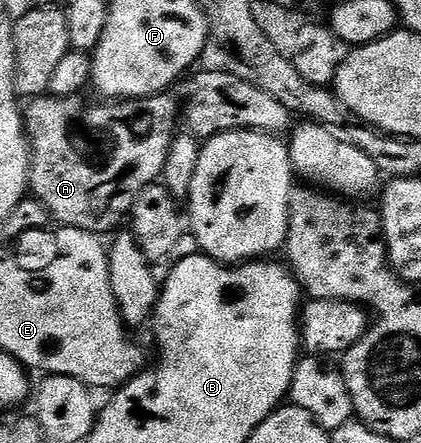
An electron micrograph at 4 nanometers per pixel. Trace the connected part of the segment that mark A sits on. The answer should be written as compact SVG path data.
M45 94L27 101L23 109L24 130L28 133L32 154L28 186L31 195L46 206L49 217L57 225L97 234L111 233L123 225L120 224L123 220L125 223L136 199L164 175L172 140L178 135L176 100L172 94L119 102L109 102L104 98L84 99L83 95Z

